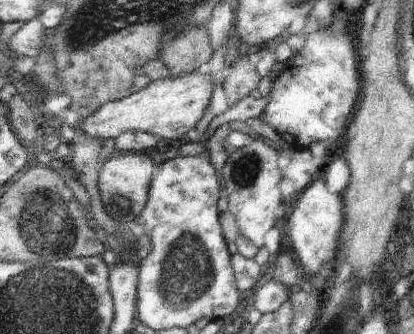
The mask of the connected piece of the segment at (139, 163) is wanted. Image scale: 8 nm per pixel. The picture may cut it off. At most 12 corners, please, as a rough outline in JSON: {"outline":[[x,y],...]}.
{"outline":[[138,152],[103,160],[105,212],[129,228],[145,208],[156,165]]}

